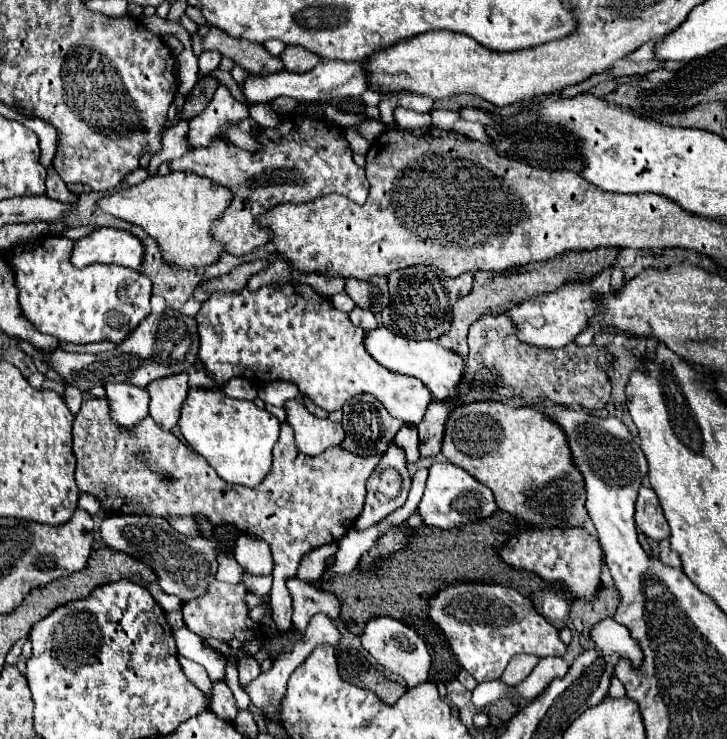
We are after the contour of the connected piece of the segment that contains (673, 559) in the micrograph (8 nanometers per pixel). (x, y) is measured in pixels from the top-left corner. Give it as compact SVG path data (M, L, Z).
M668 539L660 541L660 559L662 559L666 565L680 567L680 557L670 549L670 541L668 541Z

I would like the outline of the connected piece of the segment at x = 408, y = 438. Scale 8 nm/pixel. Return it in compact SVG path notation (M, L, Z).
M404 425L394 437L394 445L404 451L406 463L418 461L418 457L420 457L420 453L418 453L418 431L414 425Z

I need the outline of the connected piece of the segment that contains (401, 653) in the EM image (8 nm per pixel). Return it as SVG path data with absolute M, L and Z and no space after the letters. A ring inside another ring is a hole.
M376 617L372 621L368 621L368 625L364 627L362 633L362 645L364 649L386 669L390 669L396 675L402 675L408 683L408 687L416 687L420 683L424 683L428 679L428 671L430 671L430 653L424 645L424 641L418 637L418 633L410 627L406 627L404 623L392 619L392 617Z

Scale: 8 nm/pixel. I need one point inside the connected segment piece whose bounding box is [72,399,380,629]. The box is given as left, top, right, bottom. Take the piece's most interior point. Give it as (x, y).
(305, 502)

